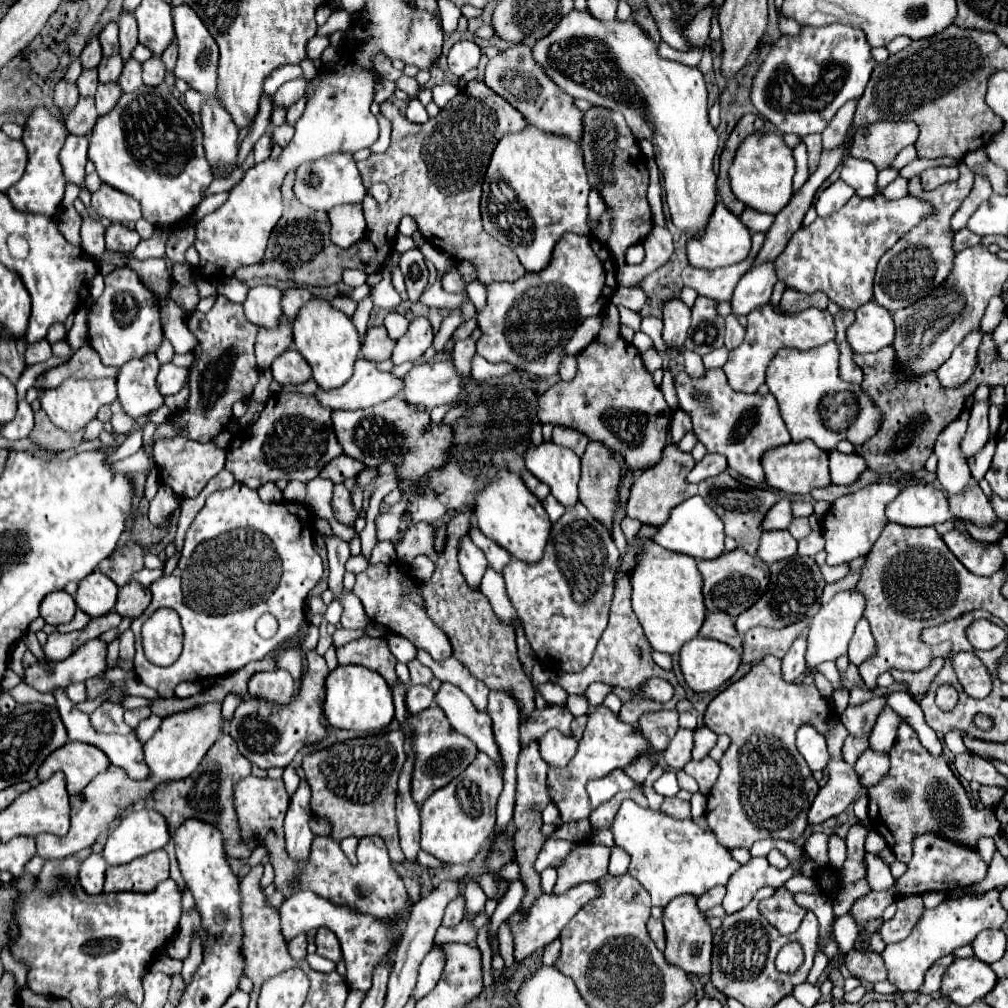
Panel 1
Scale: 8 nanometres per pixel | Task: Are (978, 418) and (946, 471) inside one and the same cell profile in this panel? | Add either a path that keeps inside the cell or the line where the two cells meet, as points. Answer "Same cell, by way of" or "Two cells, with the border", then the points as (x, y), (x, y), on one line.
Two cells, with the border (967, 462), (966, 458), (962, 457), (961, 455), (960, 443), (961, 440), (964, 438), (966, 427), (968, 427), (968, 421), (970, 418), (970, 408)

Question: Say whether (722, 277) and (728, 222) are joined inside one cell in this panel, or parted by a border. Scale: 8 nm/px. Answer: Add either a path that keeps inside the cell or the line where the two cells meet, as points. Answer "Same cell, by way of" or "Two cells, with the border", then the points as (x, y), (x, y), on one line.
Two cells, with the border (689, 265), (694, 266), (695, 268), (705, 270), (716, 270), (717, 268), (728, 267), (730, 265), (742, 262), (751, 251), (752, 233)

